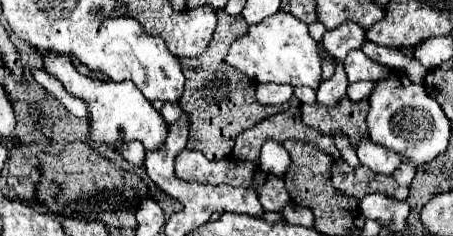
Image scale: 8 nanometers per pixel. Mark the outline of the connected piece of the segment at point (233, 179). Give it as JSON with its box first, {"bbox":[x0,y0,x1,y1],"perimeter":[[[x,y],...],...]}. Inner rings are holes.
{"bbox":[175,149,257,187],"perimeter":[[[183,149],[175,159],[175,175],[183,181],[203,183],[203,185],[233,185],[249,187],[257,167],[245,161],[223,159],[211,163],[203,153]]]}

